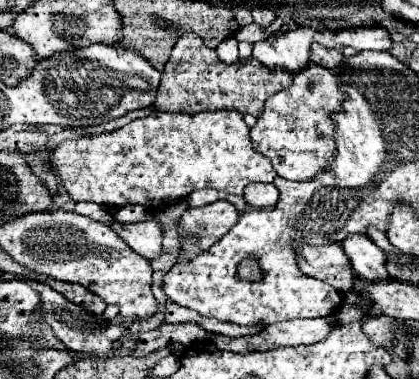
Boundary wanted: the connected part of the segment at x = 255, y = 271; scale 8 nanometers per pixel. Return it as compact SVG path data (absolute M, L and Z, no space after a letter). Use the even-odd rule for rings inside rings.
M242 261L242 265L238 265L238 277L242 277L244 281L256 281L258 277L262 277L258 261Z

